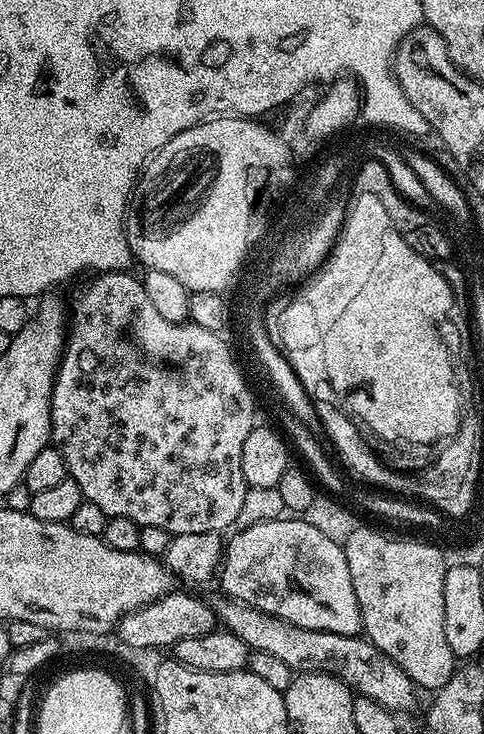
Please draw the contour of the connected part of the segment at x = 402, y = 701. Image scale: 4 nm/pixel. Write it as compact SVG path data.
M223 594L211 597L210 603L217 621L227 631L242 638L242 642L246 642L246 646L252 652L274 654L297 673L329 672L347 684L353 693L374 698L374 702L386 706L397 714L410 711L416 704L416 683L363 635L347 636L322 630L306 630L302 626L294 626L282 618L270 616L254 606Z

